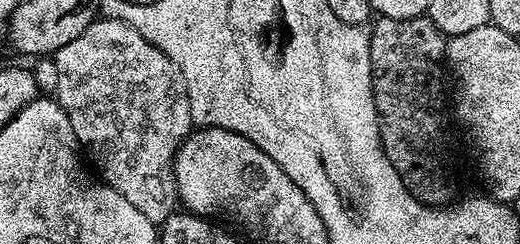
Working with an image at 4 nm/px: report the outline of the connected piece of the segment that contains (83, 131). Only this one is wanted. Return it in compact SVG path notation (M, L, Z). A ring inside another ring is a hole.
M96 19L90 24L88 31L84 31L84 35L76 35L76 39L72 39L72 43L64 43L64 47L60 47L60 51L52 54L52 61L54 61L54 73L58 76L56 100L58 106L68 115L68 123L72 123L72 131L76 135L79 150L84 154L85 160L89 164L90 161L94 164L94 169L102 176L99 178L104 184L112 187L112 191L118 192L119 195L124 195L124 199L128 199L128 203L132 203L132 207L136 207L136 211L141 211L155 227L161 227L176 212L176 206L179 204L178 188L174 182L174 156L182 146L184 138L189 137L195 128L192 107L188 107L188 87L184 87L184 75L180 75L176 63L172 63L172 59L168 59L168 55L164 55L164 51L160 51L152 43L148 43L148 39L144 39L140 35L140 31L136 31L123 21L105 19Z

